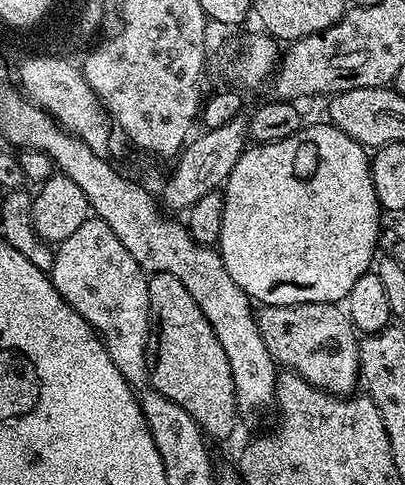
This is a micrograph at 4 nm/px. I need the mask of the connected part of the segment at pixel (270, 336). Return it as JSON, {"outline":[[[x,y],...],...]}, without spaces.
{"outline":[[[335,303],[262,306],[256,317],[259,337],[263,337],[267,353],[271,353],[284,370],[302,375],[311,385],[331,395],[348,397],[358,390],[361,375],[359,332],[344,306]]]}

